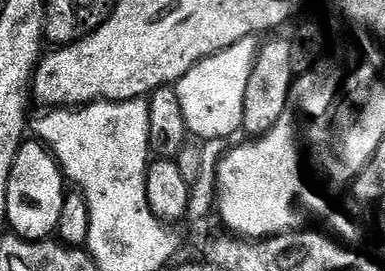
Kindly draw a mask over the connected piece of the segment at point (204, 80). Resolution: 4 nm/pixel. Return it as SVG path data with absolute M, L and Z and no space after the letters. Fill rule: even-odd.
M246 37L202 62L196 63L174 84L178 105L182 105L182 117L186 117L189 136L200 139L228 139L243 126L242 105L246 99L246 84L250 81L250 69L256 59L258 39Z

